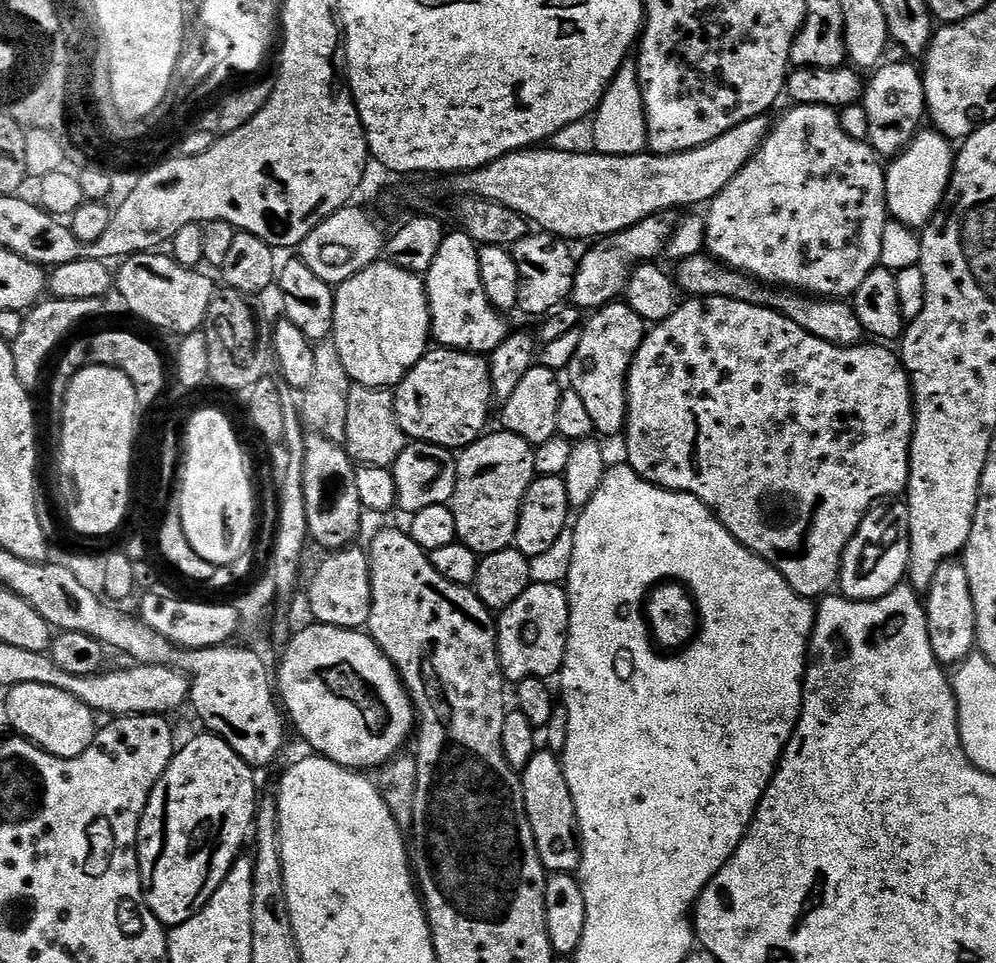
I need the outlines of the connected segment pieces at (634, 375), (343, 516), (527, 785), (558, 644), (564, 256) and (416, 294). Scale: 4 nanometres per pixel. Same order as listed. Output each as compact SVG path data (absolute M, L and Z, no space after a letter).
M693 296L685 299L685 301L685 304L683 301L683 303L672 311L670 318L666 318L662 323L655 325L655 327L645 335L642 346L637 350L634 359L632 359L632 365L628 371L628 422L626 425L628 456L626 456L626 462L643 480L649 480L651 484L656 484L660 488L667 488L669 492L688 492L694 498L698 498L702 501L711 512L716 513L716 517L720 520L720 525L726 530L730 530L730 534L739 544L746 546L754 554L758 554L770 566L774 566L774 570L778 570L778 574L782 574L782 578L786 578L786 582L799 596L823 598L837 587L840 578L842 554L846 550L850 538L854 538L854 534L858 530L862 518L874 505L889 498L899 497L901 493L907 489L908 475L910 474L912 421L914 419L912 381L908 375L908 371L904 369L904 363L900 360L899 355L897 355L893 349L891 352L891 350L888 349L891 347L885 346L883 343L861 342L843 348L837 344L826 342L822 338L814 338L814 334L802 330L802 326L798 326L798 322L794 322L790 318L786 318L782 313L777 312L776 309L769 308L762 304L751 304L750 302L742 302L734 298L726 298L725 296Z
M306 435L304 490L308 535L328 548L324 550L339 550L357 543L360 523L366 518L365 508L358 496L357 469L347 447L325 436Z
M537 750L520 772L522 798L526 802L526 818L534 830L534 842L549 873L575 873L580 866L580 823L574 810L574 798L564 777L561 757L551 750Z
M532 584L526 590L526 594L522 594L522 598L518 598L518 602L514 602L509 608L505 608L503 612L499 613L496 622L496 641L505 681L519 682L526 678L548 680L559 673L560 669L564 667L564 655L568 649L571 609L568 590L564 584Z
M543 230L533 231L511 244L510 251L518 266L520 279L516 303L519 311L524 311L528 316L544 318L555 312L571 297L578 260L575 255L572 257L572 252L568 248L571 248L569 241Z
M377 262L366 266L366 270L354 274L346 282L335 285L334 291L331 339L335 340L338 346L338 354L342 354L346 374L353 384L395 389L430 348L432 315L428 305L428 290L425 281L417 273L402 270L391 262Z

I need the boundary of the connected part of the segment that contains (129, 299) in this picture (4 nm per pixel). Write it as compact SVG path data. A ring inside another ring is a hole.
M153 250L127 257L115 269L114 288L117 293L120 291L125 306L138 319L164 332L177 332L177 337L183 338L203 329L204 319L210 310L210 302L216 296L218 285L210 277L203 276L203 271L183 268L171 255L164 253L163 256L162 253Z

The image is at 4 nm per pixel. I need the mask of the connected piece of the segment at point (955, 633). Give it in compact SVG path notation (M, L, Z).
M953 558L942 562L942 566L938 566L938 571L934 574L934 582L930 582L922 603L928 619L930 650L934 650L936 661L945 666L963 664L977 651L978 645L974 598L970 594L970 578L966 578L966 570L959 559Z

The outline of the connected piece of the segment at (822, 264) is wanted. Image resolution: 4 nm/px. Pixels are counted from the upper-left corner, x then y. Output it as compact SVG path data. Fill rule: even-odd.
M797 104L789 109L777 124L775 121L769 127L767 138L750 158L750 162L746 162L746 166L738 170L736 177L707 205L704 243L712 259L720 261L735 272L742 272L745 276L755 278L761 285L775 286L780 290L795 290L821 298L848 298L862 284L862 278L866 278L870 270L878 267L884 254L884 231L890 219L884 177L886 168L871 144L850 138L850 134L842 130L840 113L837 109L828 108L824 104Z

